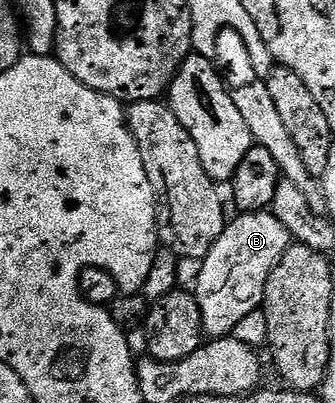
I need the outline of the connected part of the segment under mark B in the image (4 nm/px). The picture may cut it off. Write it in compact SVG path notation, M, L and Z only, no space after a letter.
M269 211L241 213L226 224L223 235L219 235L211 251L200 262L201 270L197 273L195 296L203 327L210 338L232 335L247 315L262 308L267 279L290 244L287 227L283 227L283 223Z

